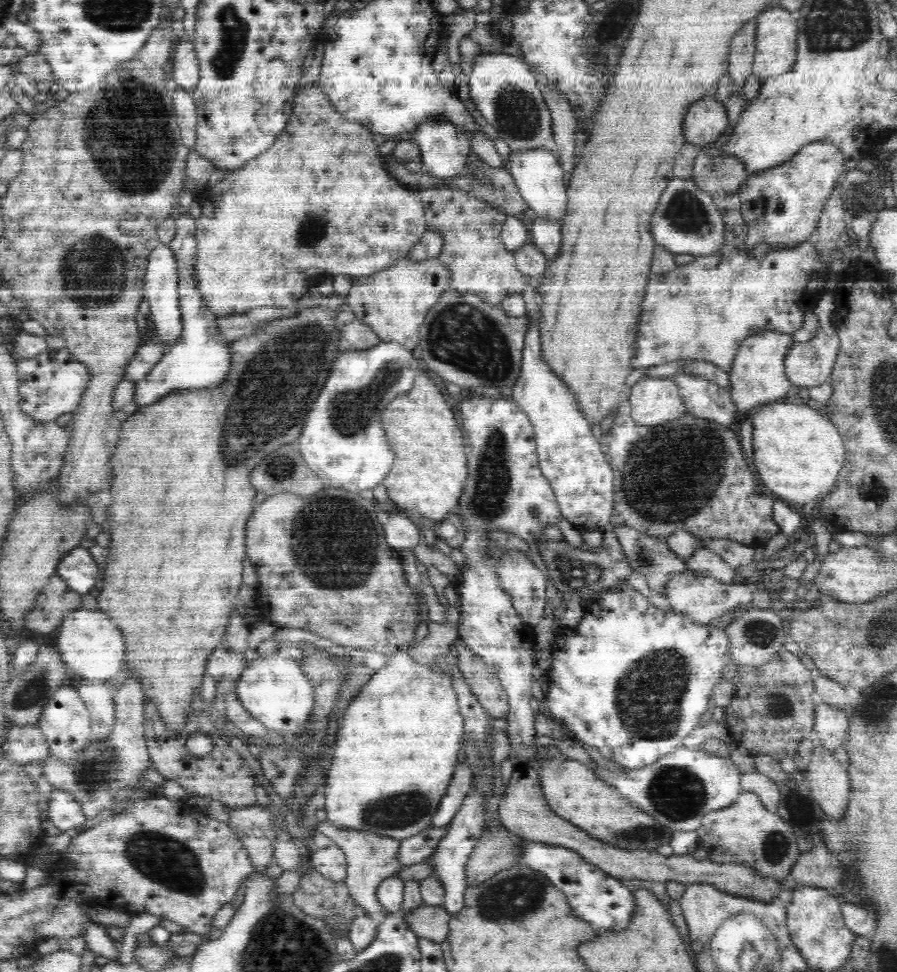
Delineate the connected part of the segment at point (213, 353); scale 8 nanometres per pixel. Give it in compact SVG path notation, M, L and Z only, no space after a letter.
M179 202L170 216L175 220L176 232L168 245L174 253L175 264L178 265L178 296L183 332L162 361L154 366L146 378L135 384L134 402L138 403L139 408L155 404L160 398L172 393L216 389L225 384L226 378L233 371L233 342L226 340L219 327L218 315L213 313L198 289L194 267L197 256L196 219L188 212L180 212Z

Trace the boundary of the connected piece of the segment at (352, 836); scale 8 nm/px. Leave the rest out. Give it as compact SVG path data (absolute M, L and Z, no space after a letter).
M327 821L318 823L316 830L328 837L332 844L343 850L347 860L345 884L351 897L355 900L356 906L360 908L360 912L368 915L388 914L388 909L382 906L380 899L377 898L377 888L386 878L392 877L394 872L408 868L398 857L401 842L378 834L336 829L336 826Z

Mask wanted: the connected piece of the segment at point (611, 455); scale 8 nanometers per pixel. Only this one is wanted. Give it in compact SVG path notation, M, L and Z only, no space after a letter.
M688 412L656 426L640 426L632 417L618 414L599 443L614 473L615 508L609 522L615 527L631 526L660 540L683 530L696 538L730 539L754 548L765 547L772 536L780 533L780 527L772 516L776 497L766 494L766 488L758 482L747 464L737 429Z

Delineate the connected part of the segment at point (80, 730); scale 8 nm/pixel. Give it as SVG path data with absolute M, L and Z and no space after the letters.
M74 683L59 686L54 691L52 698L48 700L41 712L37 725L41 728L43 737L46 739L50 758L59 758L59 760L76 758L82 752L82 748L86 748L92 739L91 715Z

